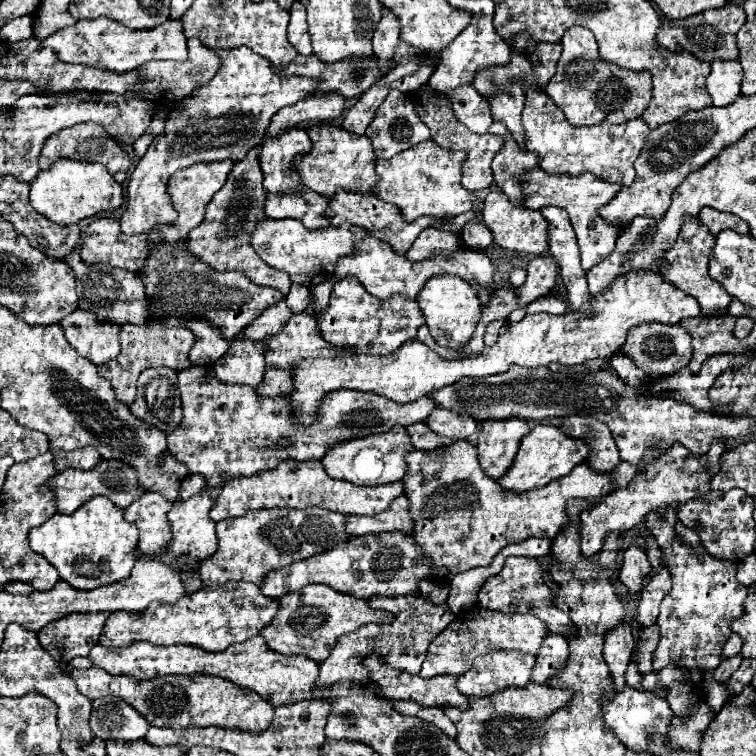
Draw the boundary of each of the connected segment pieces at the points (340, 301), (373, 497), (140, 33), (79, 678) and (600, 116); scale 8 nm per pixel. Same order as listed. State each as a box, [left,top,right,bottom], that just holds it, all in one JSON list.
[[316,276,424,354],[210,460,404,522],[44,18,188,74],[70,668,272,732],[546,26,652,126]]

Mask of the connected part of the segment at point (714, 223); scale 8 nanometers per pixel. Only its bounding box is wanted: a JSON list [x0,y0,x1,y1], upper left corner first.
[700,208,749,236]

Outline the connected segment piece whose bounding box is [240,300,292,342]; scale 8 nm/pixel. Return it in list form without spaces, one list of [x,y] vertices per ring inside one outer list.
[[[280,300],[280,304],[272,304],[252,324],[248,324],[248,328],[240,332],[240,336],[252,342],[264,340],[268,334],[276,334],[288,322],[290,316],[292,316],[292,310],[288,308],[286,300]]]

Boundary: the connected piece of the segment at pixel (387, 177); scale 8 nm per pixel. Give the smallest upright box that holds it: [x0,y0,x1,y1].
[372,140,472,222]

